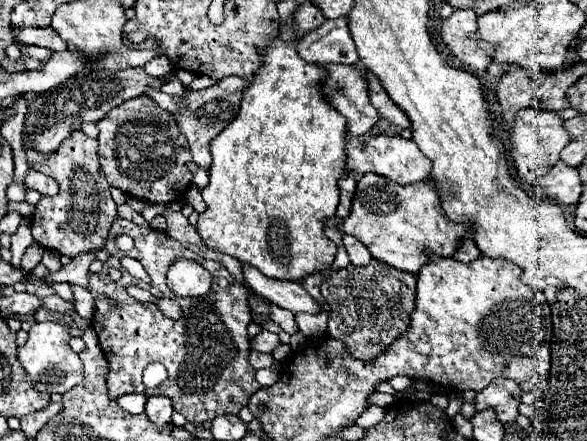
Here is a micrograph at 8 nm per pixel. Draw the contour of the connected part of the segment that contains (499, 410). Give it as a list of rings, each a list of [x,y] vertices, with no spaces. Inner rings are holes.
[[[494,379],[486,389],[482,389],[474,397],[476,411],[494,409],[500,423],[514,421],[518,415],[518,403],[520,403],[520,387],[510,379]]]

